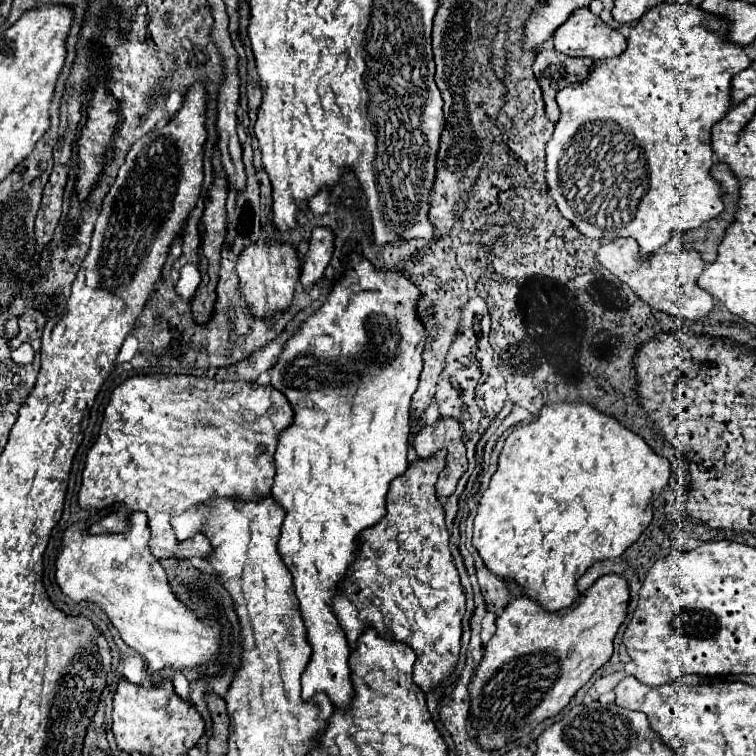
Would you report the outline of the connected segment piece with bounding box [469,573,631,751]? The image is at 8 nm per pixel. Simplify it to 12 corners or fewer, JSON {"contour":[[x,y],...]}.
{"contour":[[621,575],[567,609],[513,599],[473,681],[485,751],[557,715],[613,655]]}

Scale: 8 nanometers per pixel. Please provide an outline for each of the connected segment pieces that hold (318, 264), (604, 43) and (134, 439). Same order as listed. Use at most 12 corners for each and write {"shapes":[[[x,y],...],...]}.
{"shapes":[[[313,229],[299,283],[323,279],[333,253],[329,229]],[[589,9],[555,31],[555,49],[595,61],[619,57],[627,39]],[[191,375],[115,387],[79,507],[157,559],[211,555],[171,513],[271,495],[281,391]]]}

